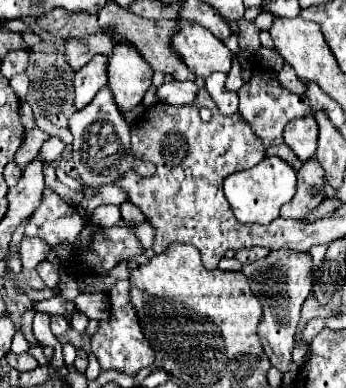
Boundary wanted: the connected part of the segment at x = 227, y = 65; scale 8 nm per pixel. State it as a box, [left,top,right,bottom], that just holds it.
[173,22,233,78]

